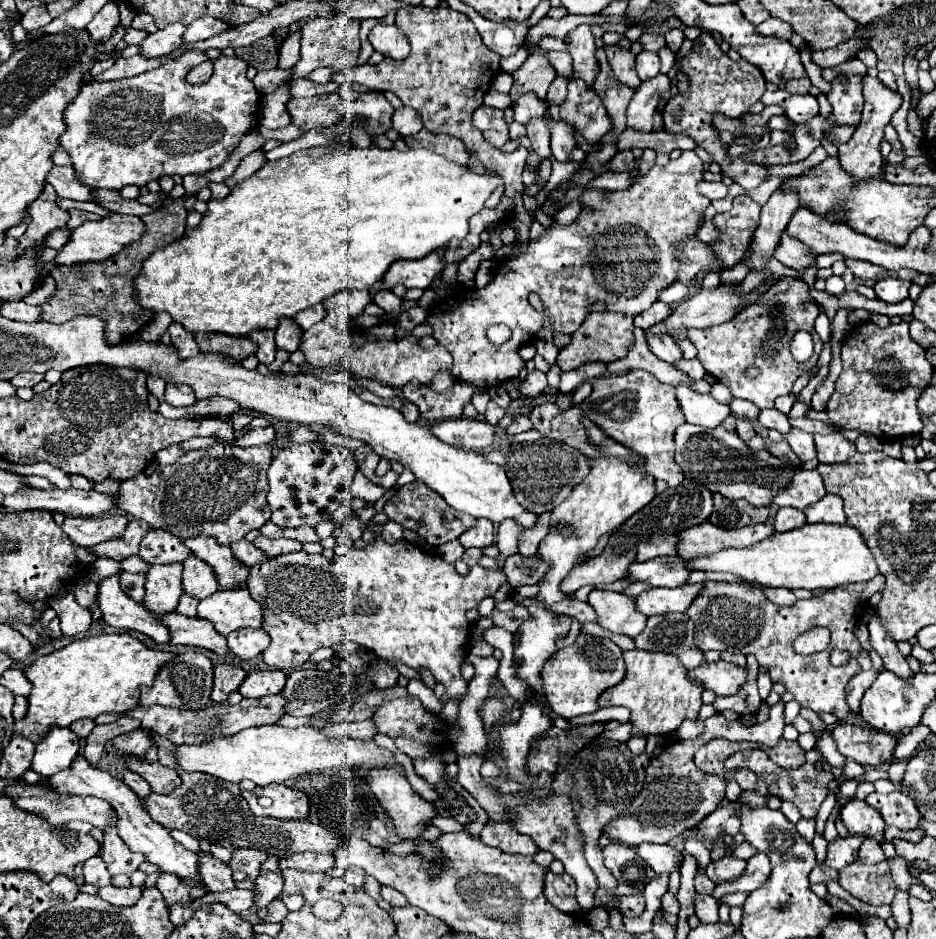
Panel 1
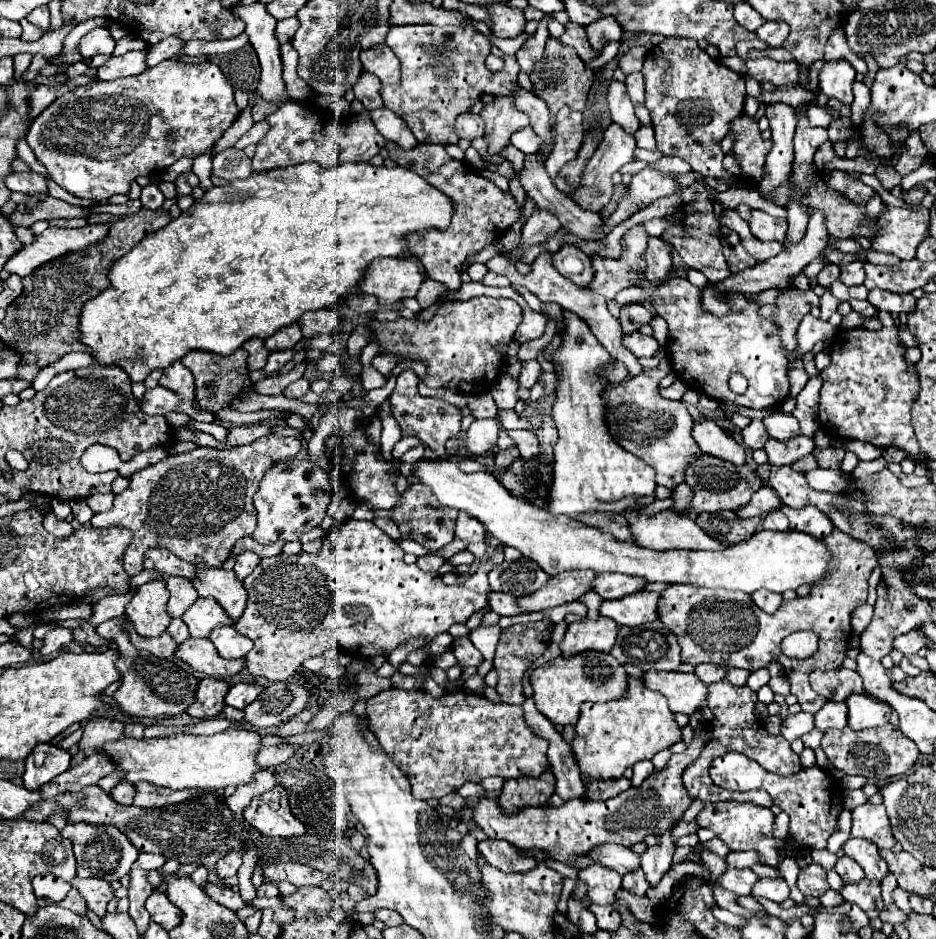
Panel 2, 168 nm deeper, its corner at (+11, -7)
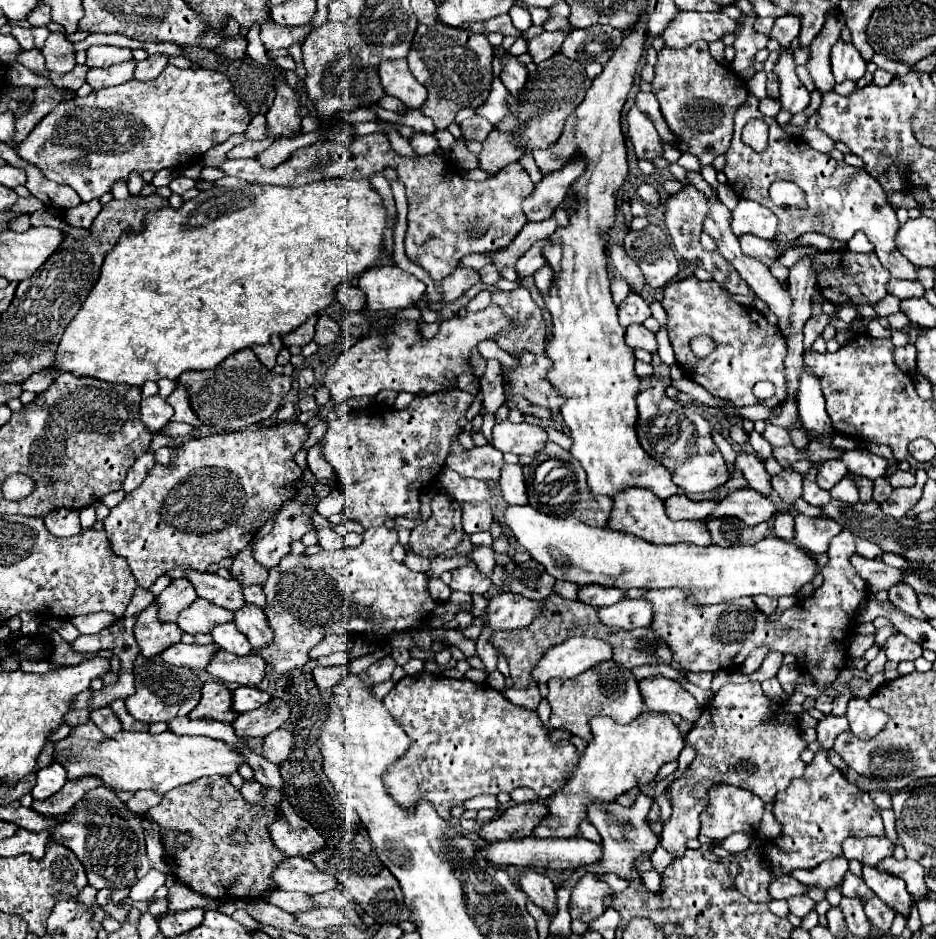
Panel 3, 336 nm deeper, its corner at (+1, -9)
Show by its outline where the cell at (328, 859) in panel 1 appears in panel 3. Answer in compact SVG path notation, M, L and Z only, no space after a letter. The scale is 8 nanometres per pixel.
M286 858L272 872L272 884L282 890L298 890L304 894L318 894L332 890L338 880L330 874L320 872L308 858Z

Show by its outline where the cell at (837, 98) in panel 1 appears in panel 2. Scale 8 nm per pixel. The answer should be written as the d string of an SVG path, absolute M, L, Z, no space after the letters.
M830 60L818 74L820 92L830 98L838 98L844 104L852 102L852 82L854 82L854 66L846 60Z

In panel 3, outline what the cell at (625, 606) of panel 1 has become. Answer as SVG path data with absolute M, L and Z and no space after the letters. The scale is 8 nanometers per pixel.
M572 636L564 644L550 648L532 670L532 676L536 682L548 682L554 676L574 678L608 658L612 658L612 644L606 640Z

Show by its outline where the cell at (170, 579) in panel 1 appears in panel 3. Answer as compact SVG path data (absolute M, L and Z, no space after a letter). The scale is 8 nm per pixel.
M152 602L138 618L134 626L134 636L140 646L142 656L150 658L160 654L164 648L168 648L174 642L180 642L180 626L178 624L160 624L156 618L156 602Z

